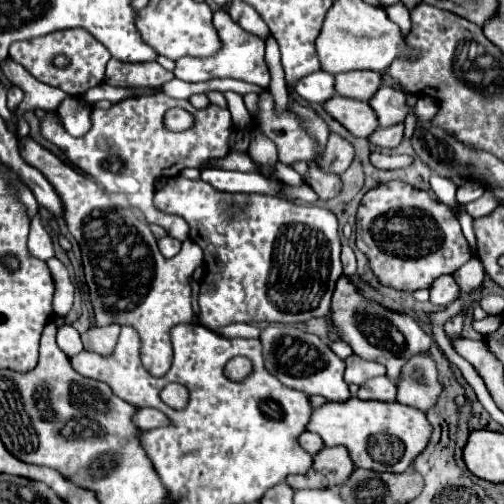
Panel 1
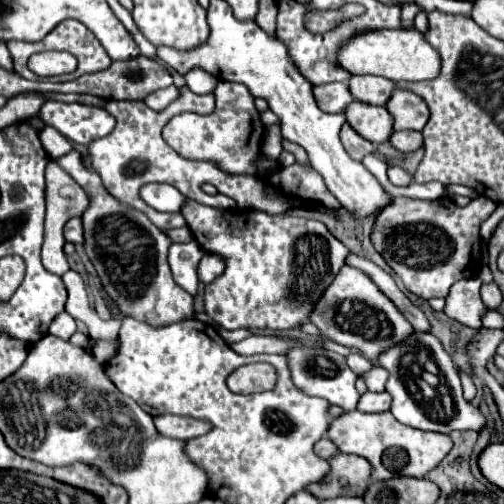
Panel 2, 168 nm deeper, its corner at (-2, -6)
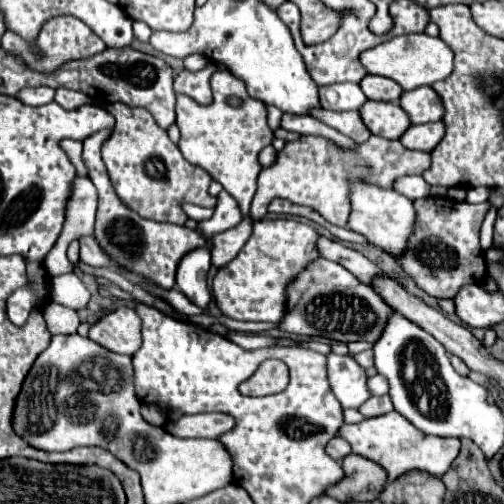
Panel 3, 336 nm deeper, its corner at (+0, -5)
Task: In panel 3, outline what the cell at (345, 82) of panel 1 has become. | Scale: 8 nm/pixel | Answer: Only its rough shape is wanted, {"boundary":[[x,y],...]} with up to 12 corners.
{"boundary":[[384,76],[360,82],[368,100],[398,102],[402,88]]}

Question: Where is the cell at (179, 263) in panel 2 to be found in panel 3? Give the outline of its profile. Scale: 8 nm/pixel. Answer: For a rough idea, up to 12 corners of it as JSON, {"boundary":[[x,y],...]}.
{"boundary":[[206,246],[182,256],[176,288],[196,306],[206,308],[210,292]]}

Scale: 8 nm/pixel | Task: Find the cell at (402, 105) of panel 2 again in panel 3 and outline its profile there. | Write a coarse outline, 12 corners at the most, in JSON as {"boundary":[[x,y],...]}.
{"boundary":[[428,86],[404,92],[398,104],[410,124],[442,118],[438,94]]}

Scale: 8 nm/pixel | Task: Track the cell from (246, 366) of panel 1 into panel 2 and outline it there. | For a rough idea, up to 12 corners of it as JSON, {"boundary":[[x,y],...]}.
{"boundary":[[252,363],[228,377],[234,393],[260,393],[276,385],[270,363]]}

